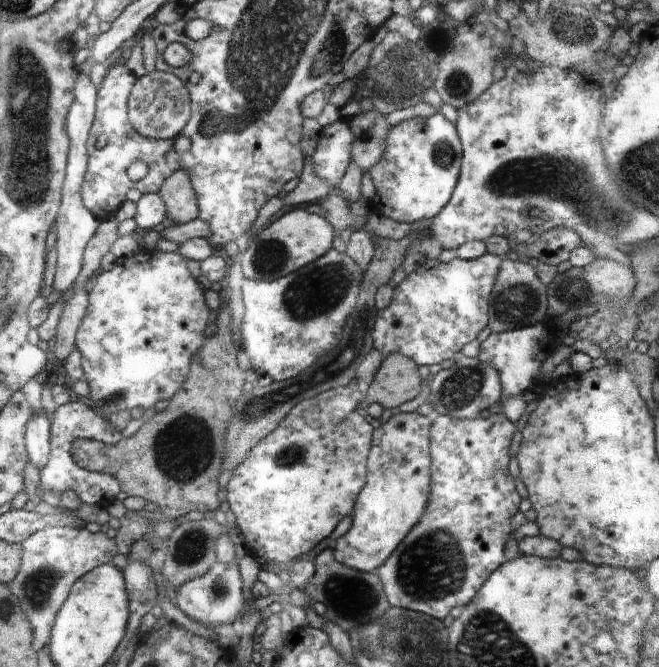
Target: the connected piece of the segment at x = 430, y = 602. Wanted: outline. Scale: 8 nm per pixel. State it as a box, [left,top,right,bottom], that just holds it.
[376,409,520,618]

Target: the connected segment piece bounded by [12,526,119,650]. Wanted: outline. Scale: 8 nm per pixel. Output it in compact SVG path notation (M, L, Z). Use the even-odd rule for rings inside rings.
M48 526L32 534L23 543L25 554L20 576L12 590L22 600L23 608L32 620L36 632L36 650L51 645L55 627L73 587L80 578L92 573L98 566L114 562L119 553L116 538L102 532L90 532L88 528Z

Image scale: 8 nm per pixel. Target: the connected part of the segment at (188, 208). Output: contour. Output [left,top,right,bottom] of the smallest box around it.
[158,170,199,224]

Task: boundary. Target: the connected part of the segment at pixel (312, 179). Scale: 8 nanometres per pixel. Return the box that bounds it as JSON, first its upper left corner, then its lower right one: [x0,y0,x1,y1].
[282,157,332,207]

